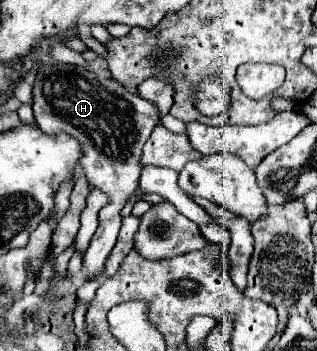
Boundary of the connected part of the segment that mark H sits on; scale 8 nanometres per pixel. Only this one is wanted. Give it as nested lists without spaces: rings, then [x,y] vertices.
[[[65,64],[43,68],[43,74],[39,74],[35,80],[33,100],[37,126],[45,134],[55,136],[65,132],[79,140],[83,146],[83,156],[79,162],[83,174],[91,186],[109,196],[109,202],[99,210],[99,226],[83,258],[87,278],[99,278],[103,274],[105,258],[117,242],[121,228],[119,212],[139,186],[143,144],[159,122],[159,108],[153,102],[129,92],[105,72],[93,72],[79,66],[69,66],[67,72]]]

